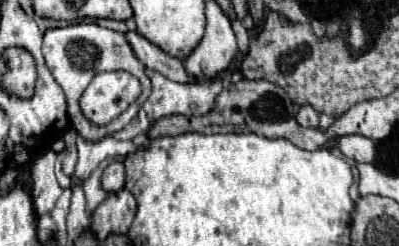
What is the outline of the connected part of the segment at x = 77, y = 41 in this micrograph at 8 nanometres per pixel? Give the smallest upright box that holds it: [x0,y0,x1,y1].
[42,23,150,143]

